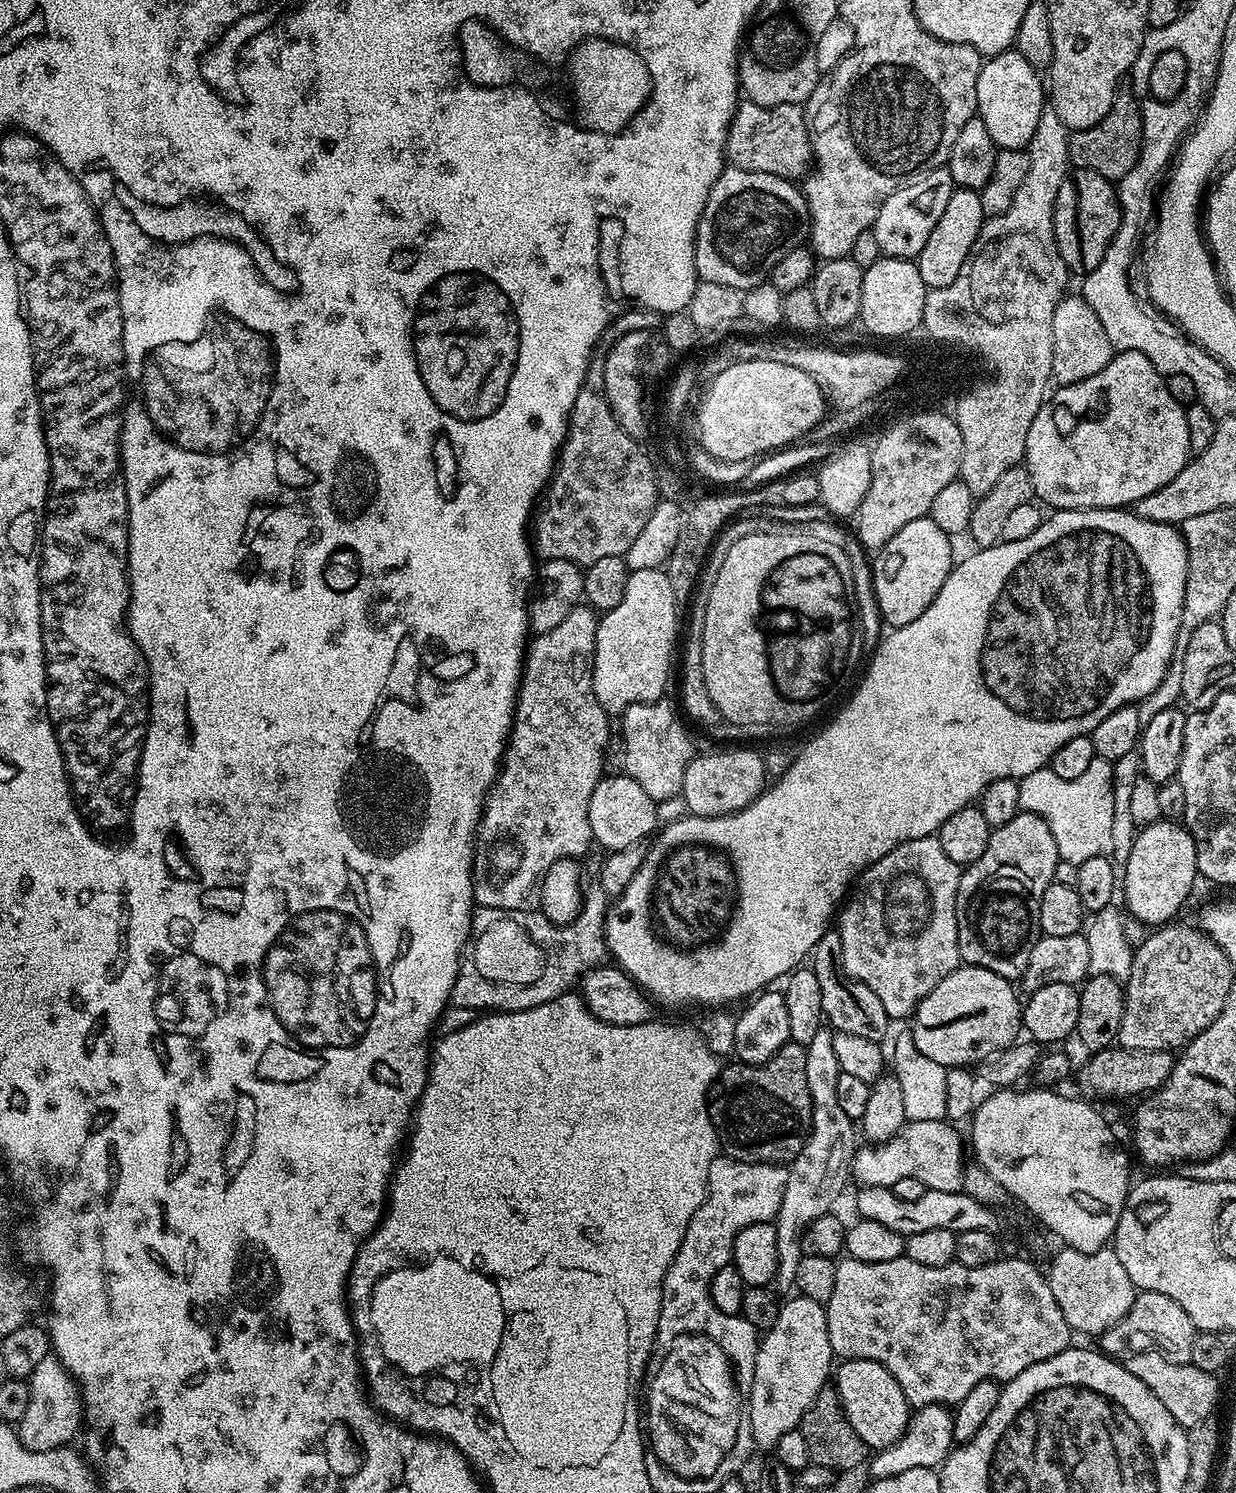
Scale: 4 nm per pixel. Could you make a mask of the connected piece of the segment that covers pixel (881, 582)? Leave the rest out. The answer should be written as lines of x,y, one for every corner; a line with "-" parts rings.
923,516
902,526
902,530
898,530
898,534
894,534
894,538
890,538
890,542
886,542
886,546
875,553
876,558
874,556
871,561
872,590
883,623
889,629
914,622
914,618
918,618
922,610
926,610
926,606
938,598
938,590
942,590
954,567
952,544
953,537
938,530
932,520

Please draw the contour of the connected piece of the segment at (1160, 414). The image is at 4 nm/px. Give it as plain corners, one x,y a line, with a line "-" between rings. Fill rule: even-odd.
1138,350
1117,351
1112,360
1098,374
1086,378
1082,382
1065,384
1057,387
1045,399
1044,405
1034,414
1034,422
1030,422
1030,434
1026,434
1026,450
1024,451
1023,467
1028,469
1032,491
1037,501
1045,500
1049,509
1063,510
1065,508
1123,508
1136,505
1146,494
1154,494
1154,490
1162,490
1166,482
1170,482
1188,465
1190,453
1190,430
1186,430
1185,405
1179,404
1168,389
1169,381
1152,365
1146,354
1138,354

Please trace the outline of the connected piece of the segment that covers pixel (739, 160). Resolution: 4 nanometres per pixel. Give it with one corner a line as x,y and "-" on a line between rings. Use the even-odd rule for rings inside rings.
751,102
737,103
724,150
727,163
733,168
774,174
793,182
809,175
814,164
806,112
799,104
763,108

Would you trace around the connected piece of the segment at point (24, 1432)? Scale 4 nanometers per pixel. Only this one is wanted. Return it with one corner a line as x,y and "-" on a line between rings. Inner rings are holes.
49,1354
34,1366
31,1376
27,1377
30,1402
26,1402
26,1414
22,1414
18,1425
18,1435
22,1443
30,1450
52,1450
62,1448
73,1443
82,1428
82,1397
80,1386
75,1378
64,1368
64,1363
54,1354

